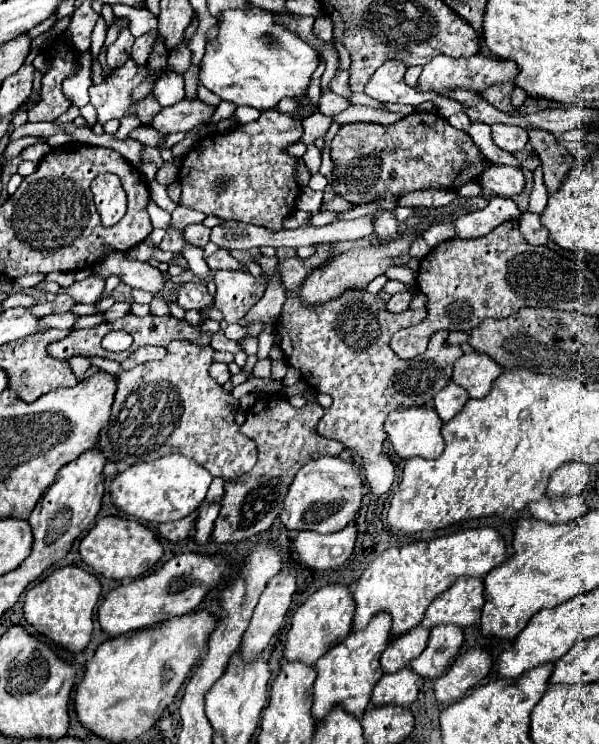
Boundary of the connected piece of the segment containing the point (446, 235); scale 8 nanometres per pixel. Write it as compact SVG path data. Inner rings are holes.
M453 222L435 224L435 226L429 228L429 232L423 234L423 238L425 238L425 242L427 242L431 248L435 248L437 244L441 244L441 242L445 242L445 240L455 238L455 226L453 226Z

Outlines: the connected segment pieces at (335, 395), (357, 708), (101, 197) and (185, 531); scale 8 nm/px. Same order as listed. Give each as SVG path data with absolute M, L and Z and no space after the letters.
M319 244L315 254L307 260L279 258L277 272L287 300L275 330L283 338L281 350L285 352L289 366L301 372L307 386L333 398L333 404L325 410L325 416L317 424L317 432L325 438L339 440L349 450L355 450L363 458L363 474L371 492L375 496L383 496L395 482L393 464L381 456L381 446L387 438L383 430L387 414L393 408L431 406L435 392L451 382L453 364L463 352L459 346L447 342L447 330L439 330L431 336L429 348L421 356L413 360L399 360L395 352L391 352L389 340L393 332L423 322L425 308L391 314L379 294L371 296L365 290L349 288L335 300L319 306L305 306L299 296L301 284L313 270L325 266L333 258L333 252L333 244Z
M379 612L371 618L365 630L351 632L341 644L331 648L323 658L317 660L315 664L317 678L313 682L313 708L311 708L315 722L325 720L325 716L335 706L341 706L345 712L349 712L355 718L363 716L365 708L369 706L373 686L383 676L379 658L391 640L389 630L391 630L391 616L385 616L385 612Z
M99 174L91 183L93 200L103 226L113 226L127 210L127 196L115 174Z
M191 514L177 522L165 522L165 524L159 524L159 534L171 542L179 542L191 534L191 530L195 528L195 522L197 522L197 514Z

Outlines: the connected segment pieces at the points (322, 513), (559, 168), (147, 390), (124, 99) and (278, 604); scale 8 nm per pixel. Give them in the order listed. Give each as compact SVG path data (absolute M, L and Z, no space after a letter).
M323 456L311 460L295 474L287 490L287 498L283 500L283 510L279 518L287 530L313 530L319 534L339 532L361 508L361 498L363 482L359 468L353 462L341 460L339 456Z
M527 130L527 132L529 132L529 142L543 164L541 170L543 170L543 182L547 186L547 194L553 194L559 190L565 174L575 168L575 160L557 142L553 134L543 130Z
M173 340L169 346L167 346L167 356L159 362L143 362L143 364L137 364L135 368L131 370L123 370L117 374L117 392L115 392L115 402L113 402L113 412L111 412L111 418L107 422L107 426L103 426L101 434L99 434L99 450L105 454L105 458L109 462L115 462L115 464L127 464L127 466L133 466L133 464L141 464L141 462L153 462L161 456L167 456L167 454L185 454L187 458L195 460L199 466L203 466L205 470L211 472L211 476L219 476L223 480L237 480L239 476L247 474L253 466L255 466L255 460L257 460L257 448L255 448L255 442L251 438L247 438L245 434L241 434L239 426L235 424L235 414L237 414L237 408L239 408L239 400L233 398L233 394L225 392L219 384L215 384L215 380L209 376L209 366L213 362L213 348L211 346L203 346L199 348L197 344L189 342L189 340Z
M127 60L125 66L113 70L111 78L89 88L91 104L97 110L97 124L105 124L113 118L123 118L131 106L131 90L147 78L147 66L137 66Z
M281 568L281 572L269 580L241 642L243 660L251 662L269 644L273 634L283 626L285 614L297 588L295 582L295 570L289 568Z

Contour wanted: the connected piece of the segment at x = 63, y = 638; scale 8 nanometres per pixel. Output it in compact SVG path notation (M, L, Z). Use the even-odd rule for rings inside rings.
M65 566L53 570L43 582L27 590L23 614L25 620L43 636L47 636L53 644L79 654L87 648L93 630L93 606L97 604L101 594L99 580L83 568Z

